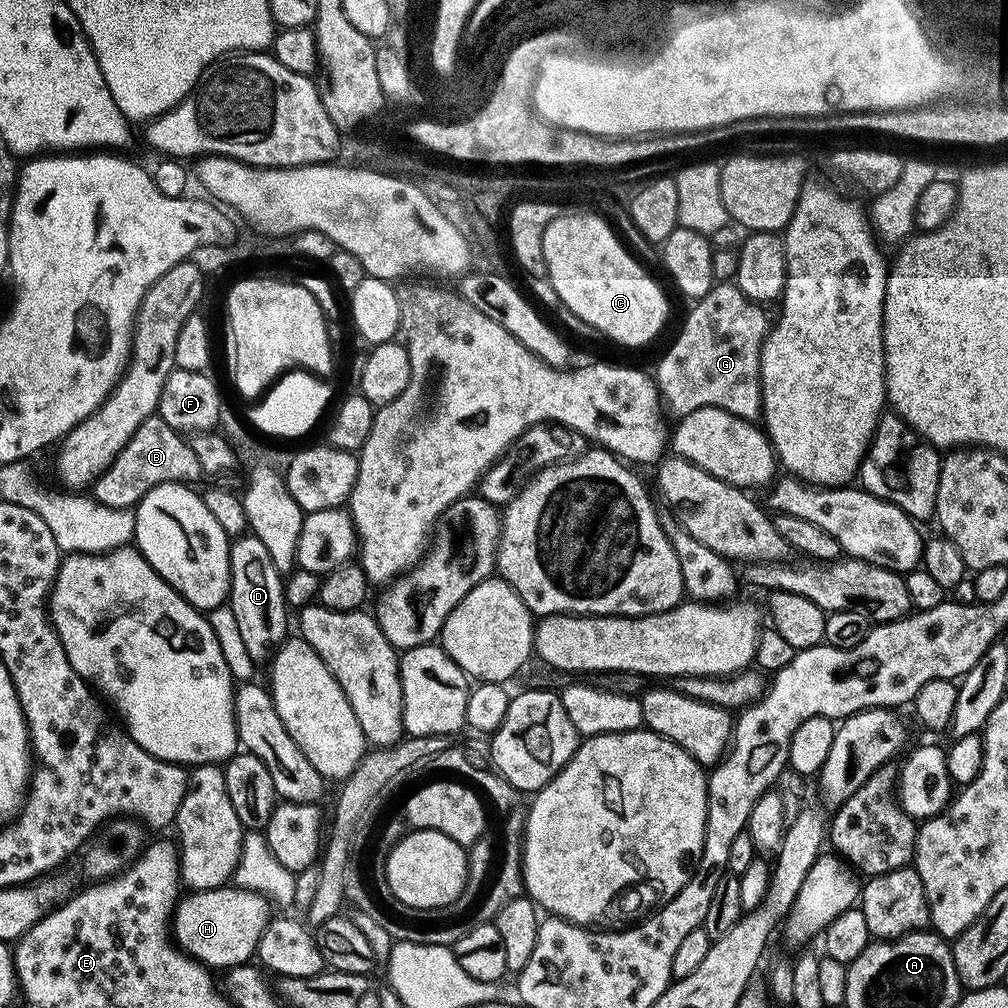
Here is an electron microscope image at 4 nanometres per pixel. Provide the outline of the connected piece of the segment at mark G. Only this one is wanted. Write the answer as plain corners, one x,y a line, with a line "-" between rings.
716,282
713,283
712,289
698,301
691,305
692,309
688,312
688,317
684,320
684,325
680,328
680,333
676,336
676,341
668,348
668,353
661,358
656,364
656,372
654,371
654,379
656,386
660,390
660,399
663,407
666,409
667,415
673,418
679,418
690,414
699,408
717,408
718,410
726,410
730,414
734,414
743,420
756,422
761,419
764,403
762,402
762,390
760,389
760,351
764,345
764,340
770,331
770,316
764,313
765,309
757,304
755,300
746,298
746,294
742,294
742,290
734,282

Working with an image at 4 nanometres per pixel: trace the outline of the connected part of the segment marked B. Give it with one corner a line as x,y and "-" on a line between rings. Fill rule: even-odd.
159,414
150,416
143,422
135,434
131,436
131,440
127,442
127,446
118,453
117,458
113,460
111,465
100,477
93,483
93,497
95,501
114,508
131,509
139,504
140,500
147,494
150,489
160,484
170,483
197,483
196,480
203,477
203,471
200,462
191,446
191,443
169,423
165,422

